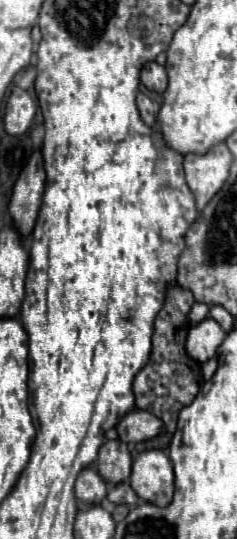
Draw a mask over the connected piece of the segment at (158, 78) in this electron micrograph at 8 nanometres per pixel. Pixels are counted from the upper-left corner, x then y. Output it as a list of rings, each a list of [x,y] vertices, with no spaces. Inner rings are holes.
[[[148,62],[148,64],[144,64],[140,78],[142,78],[142,82],[146,84],[146,88],[156,90],[156,92],[160,92],[160,94],[162,94],[162,92],[166,90],[166,86],[168,86],[166,68],[160,66],[158,62]]]

